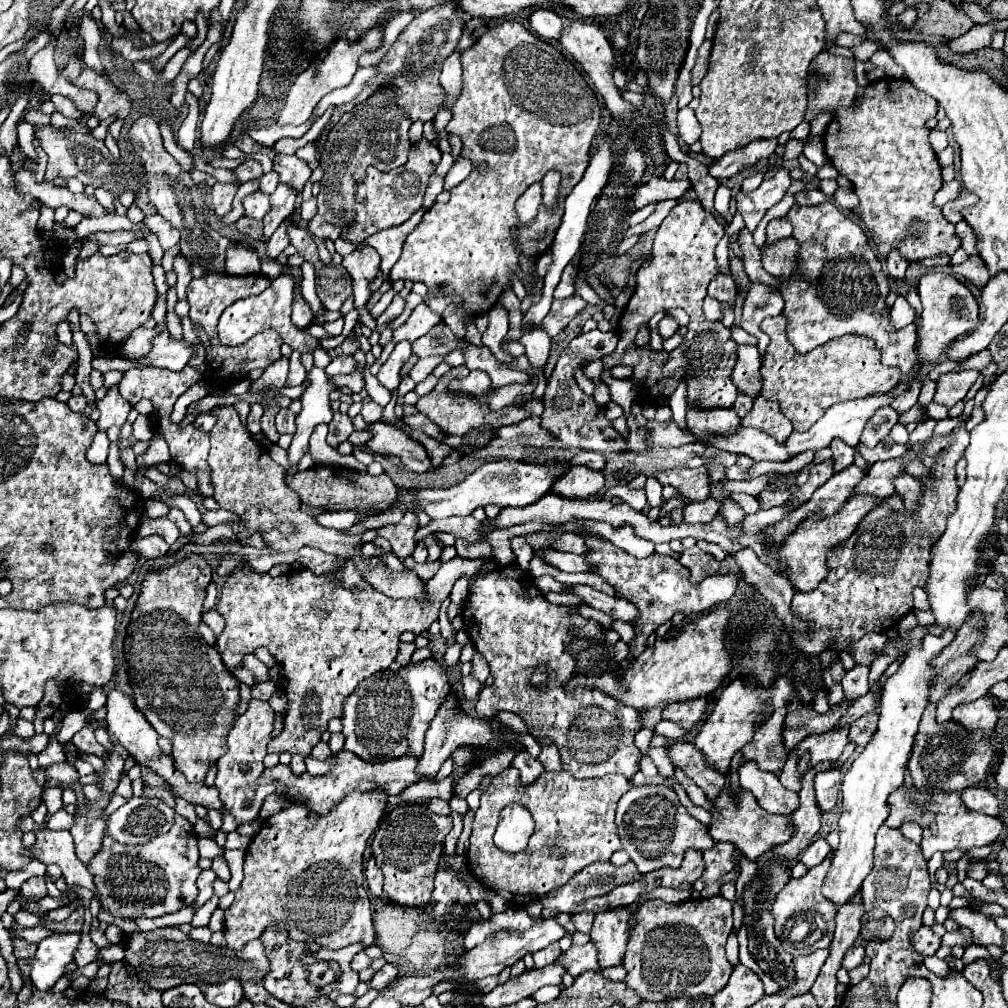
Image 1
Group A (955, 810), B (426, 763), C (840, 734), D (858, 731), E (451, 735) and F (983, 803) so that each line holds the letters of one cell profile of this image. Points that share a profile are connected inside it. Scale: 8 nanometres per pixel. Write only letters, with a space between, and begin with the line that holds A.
A
B E
C
D
F

